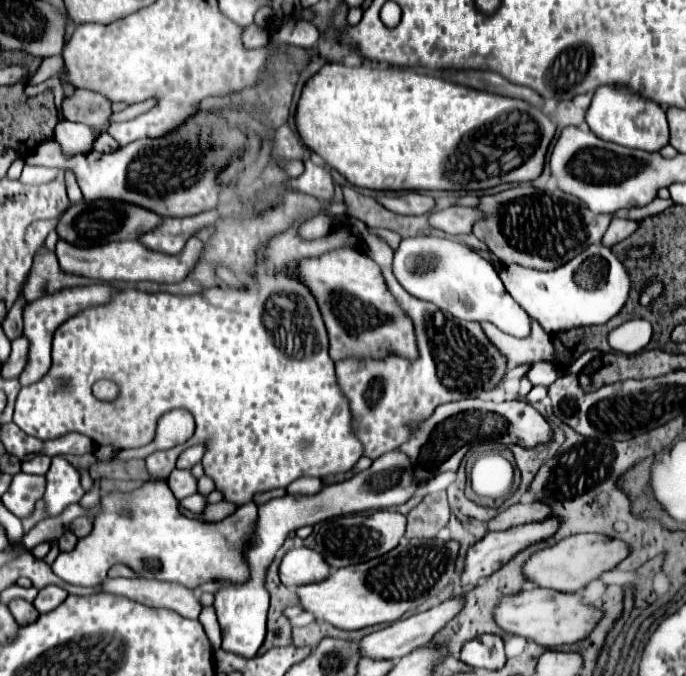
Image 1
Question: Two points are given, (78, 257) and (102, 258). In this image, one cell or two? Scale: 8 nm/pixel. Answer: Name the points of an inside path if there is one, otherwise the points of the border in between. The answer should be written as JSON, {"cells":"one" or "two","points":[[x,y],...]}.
{"cells":"one","points":[[90,256]]}

